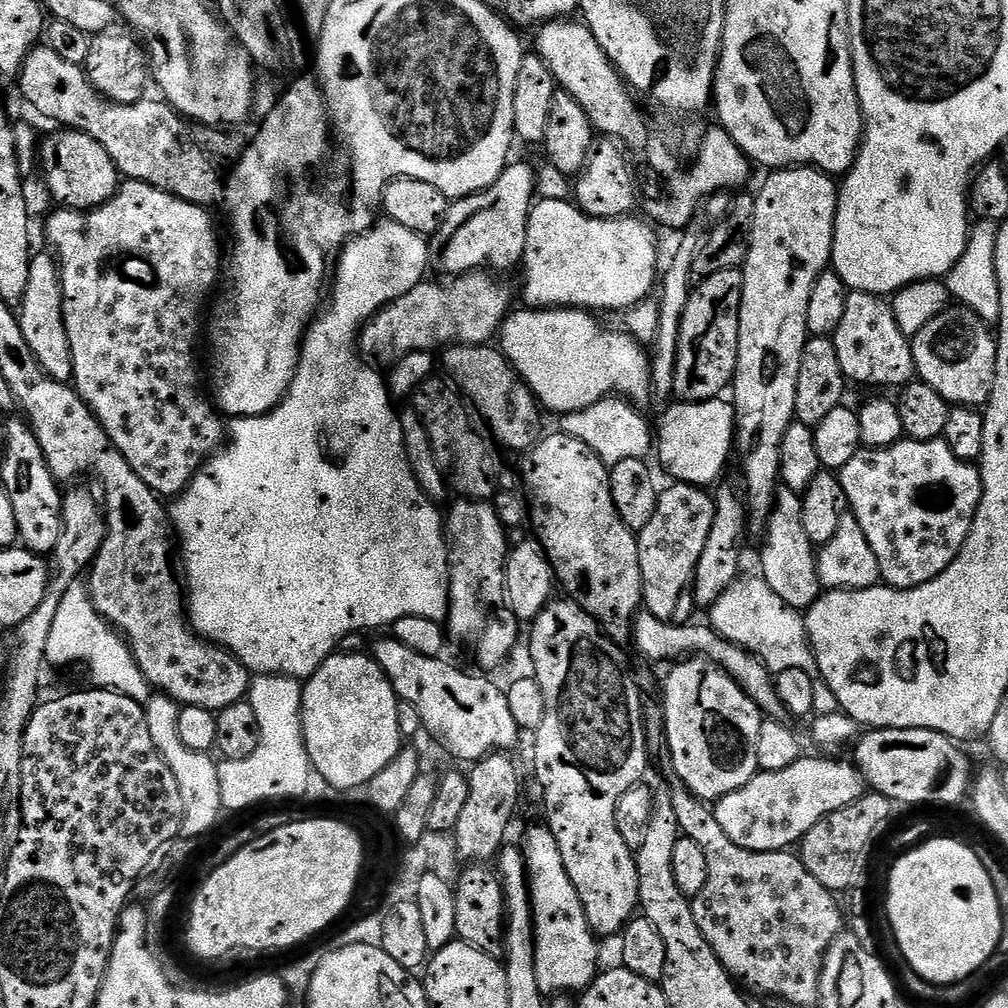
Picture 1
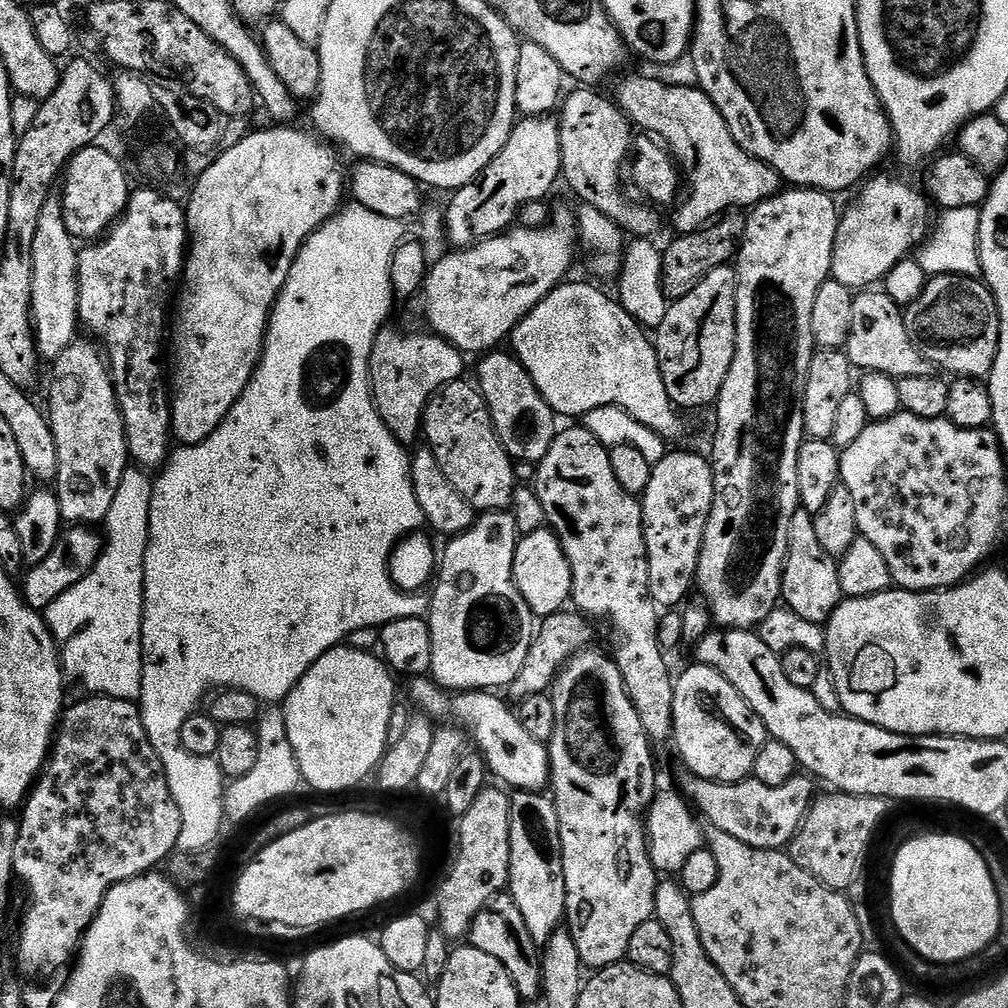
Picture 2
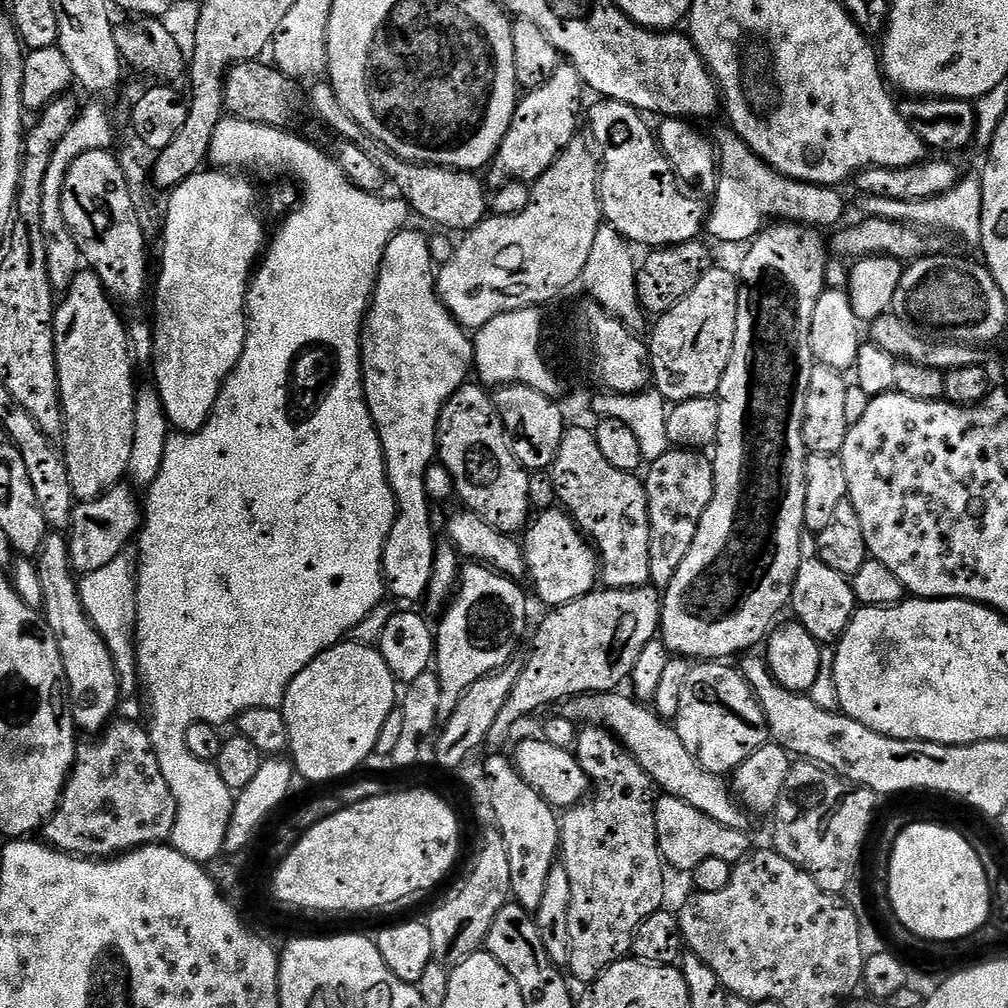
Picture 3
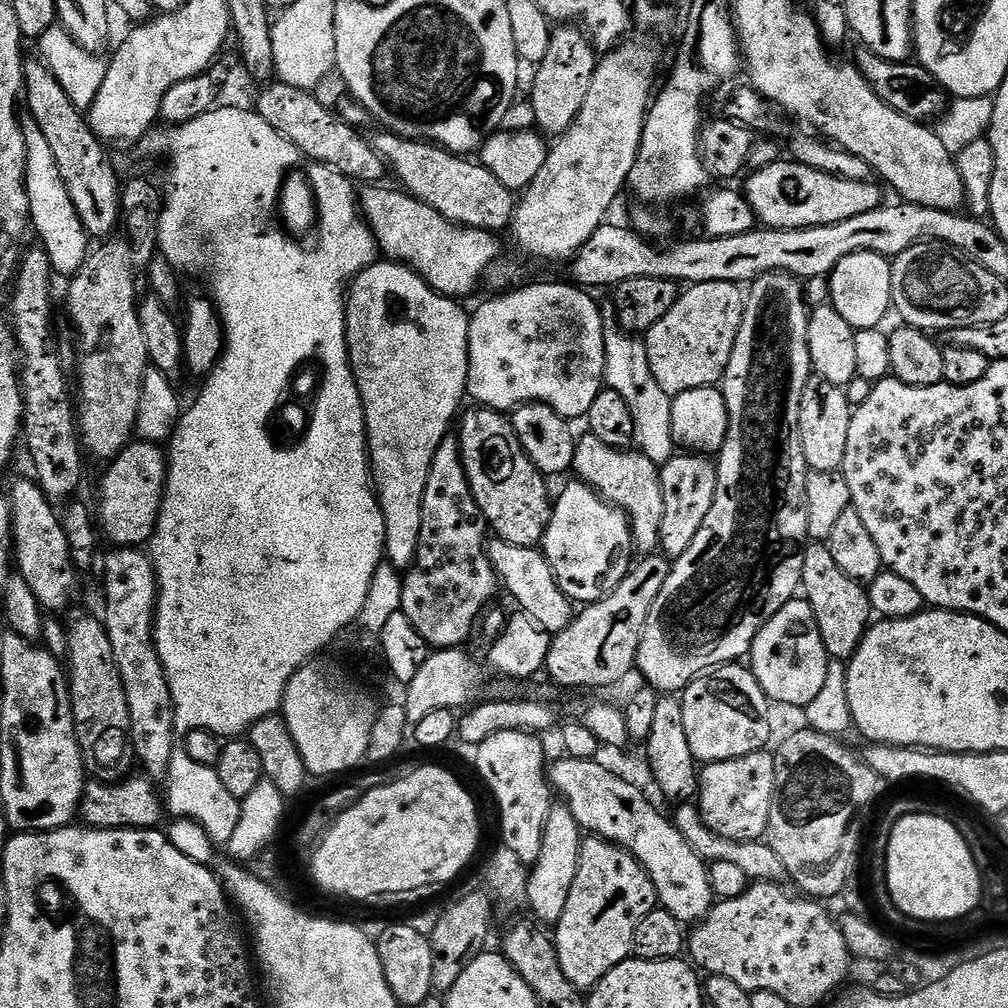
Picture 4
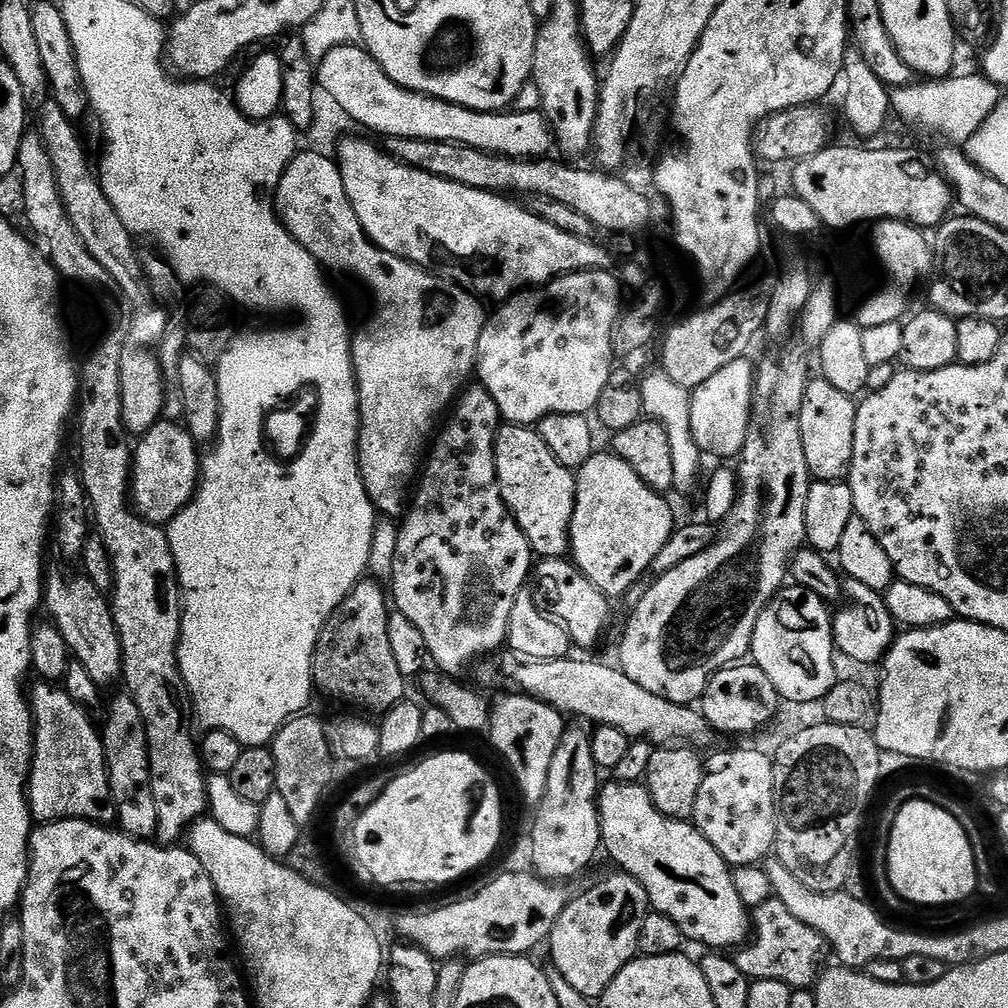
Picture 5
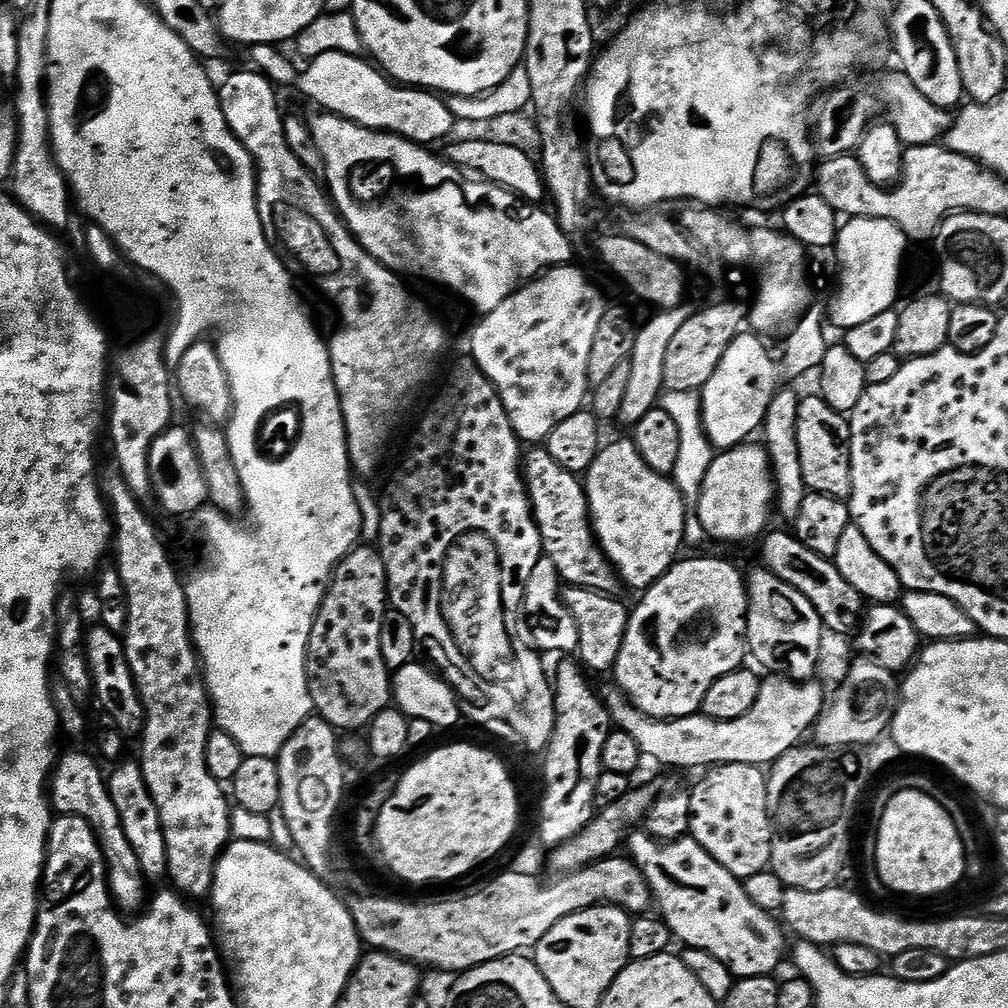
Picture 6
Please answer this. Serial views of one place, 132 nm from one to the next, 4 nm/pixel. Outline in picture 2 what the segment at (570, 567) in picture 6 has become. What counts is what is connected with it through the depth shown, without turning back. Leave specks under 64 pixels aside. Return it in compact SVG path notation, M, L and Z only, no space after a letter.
M461 378L450 382L428 399L428 405L424 407L424 423L422 436L426 441L426 447L432 451L434 458L438 458L438 466L442 466L442 474L450 478L450 486L454 486L456 492L462 494L466 502L475 508L477 513L502 512L511 509L512 495L516 492L516 472L514 461L508 455L508 451L502 446L498 438L496 428L492 424L492 415L486 406L484 396L480 393L475 383Z

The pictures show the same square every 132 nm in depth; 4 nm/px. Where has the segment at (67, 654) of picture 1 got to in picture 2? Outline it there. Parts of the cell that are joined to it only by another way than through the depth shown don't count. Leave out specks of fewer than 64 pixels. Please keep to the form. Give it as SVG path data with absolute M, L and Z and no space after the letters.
M129 467L118 482L114 502L102 521L102 532L106 539L100 549L100 557L95 566L70 590L66 590L42 615L56 640L60 653L60 668L69 681L77 680L89 693L109 696L119 700L139 701L142 690L142 670L144 651L142 650L142 622L144 621L144 567L146 566L146 546L150 530L150 502L152 501L153 477L139 467Z

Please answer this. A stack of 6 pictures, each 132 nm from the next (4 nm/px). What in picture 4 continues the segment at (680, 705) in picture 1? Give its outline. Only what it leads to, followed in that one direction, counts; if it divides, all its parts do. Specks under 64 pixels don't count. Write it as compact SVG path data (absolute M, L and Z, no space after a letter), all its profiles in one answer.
M743 663L722 664L696 677L684 689L680 705L690 754L694 754L701 765L742 758L769 747L768 739L772 736L772 716L768 713L770 701L751 667Z

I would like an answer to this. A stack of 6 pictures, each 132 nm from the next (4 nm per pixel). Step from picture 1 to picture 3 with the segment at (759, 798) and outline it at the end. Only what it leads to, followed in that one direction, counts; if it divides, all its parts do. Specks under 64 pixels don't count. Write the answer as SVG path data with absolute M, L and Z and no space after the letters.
M617 690L577 696L563 705L562 715L577 722L585 720L583 723L588 726L603 726L611 732L636 759L638 766L646 770L653 785L663 795L678 798L686 802L686 806L694 806L694 810L702 810L706 818L714 818L714 822L722 822L722 826L747 829L749 813L737 800L731 783L724 776L703 768L694 754L682 746L682 738L678 738L675 727L669 721L661 718L647 703L622 693Z

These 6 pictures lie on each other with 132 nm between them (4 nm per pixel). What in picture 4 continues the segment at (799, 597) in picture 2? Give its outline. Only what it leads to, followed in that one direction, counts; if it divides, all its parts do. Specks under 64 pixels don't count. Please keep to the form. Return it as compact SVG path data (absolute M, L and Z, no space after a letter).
M812 542L804 550L802 592L814 610L814 618L829 657L843 662L851 660L874 620L865 585L855 584L846 578L846 574L842 574L842 570L838 570L834 558L830 558L827 543Z

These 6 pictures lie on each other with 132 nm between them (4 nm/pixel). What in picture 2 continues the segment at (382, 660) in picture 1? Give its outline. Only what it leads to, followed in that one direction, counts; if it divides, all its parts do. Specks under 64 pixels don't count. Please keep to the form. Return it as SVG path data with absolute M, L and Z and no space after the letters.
M416 678L411 681L412 700L417 704L421 713L435 718L440 722L449 716L451 723L456 726L462 725L463 731L470 737L471 743L475 745L484 762L488 766L489 773L496 776L501 785L512 790L522 792L543 793L550 784L550 773L548 771L548 749L534 738L530 738L522 726L519 715L512 712L499 700L499 695L491 691L482 692L458 692L451 693L440 687L431 678Z

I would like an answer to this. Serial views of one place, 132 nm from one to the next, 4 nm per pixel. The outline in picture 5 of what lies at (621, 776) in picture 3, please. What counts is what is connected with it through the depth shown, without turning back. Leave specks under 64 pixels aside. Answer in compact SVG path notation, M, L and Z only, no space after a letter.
M613 871L613 876L604 876L597 884L592 884L581 896L573 895L562 910L555 924L551 925L546 948L552 951L555 975L561 976L578 994L598 998L610 986L610 982L637 955L636 943L640 929L641 915L649 911L646 890L632 876L625 872Z

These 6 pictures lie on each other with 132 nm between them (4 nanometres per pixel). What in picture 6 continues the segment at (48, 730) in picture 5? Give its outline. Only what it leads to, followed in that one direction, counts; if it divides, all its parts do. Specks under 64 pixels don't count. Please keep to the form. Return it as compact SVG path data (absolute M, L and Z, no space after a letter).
M68 752L65 756L63 753L57 759L50 776L50 803L59 815L81 816L92 828L96 841L100 843L100 852L104 855L104 867L108 870L108 890L112 893L113 905L121 913L135 913L141 907L139 904L149 899L149 885L142 874L142 865L138 863L134 849L126 839L126 830L122 830L122 818L108 793L105 773L100 773L99 766L84 752Z

